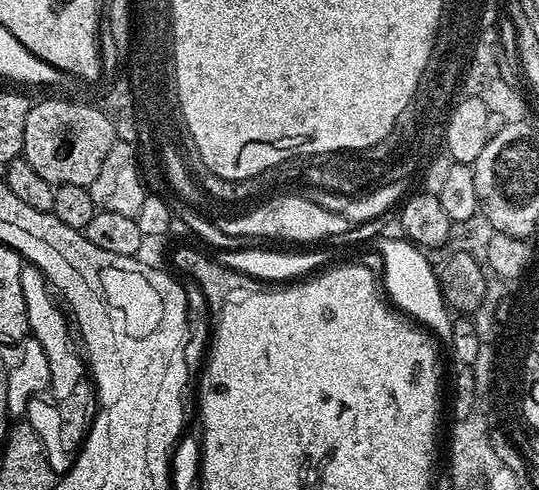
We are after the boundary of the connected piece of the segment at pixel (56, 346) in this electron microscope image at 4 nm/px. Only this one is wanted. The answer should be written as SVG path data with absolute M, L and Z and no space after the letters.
M32 264L22 265L21 283L23 284L23 300L27 304L27 320L29 321L29 333L34 340L42 345L46 354L47 362L50 365L50 380L48 393L53 393L52 401L61 403L67 396L74 392L75 388L84 383L87 378L87 366L83 361L83 354L80 349L73 347L73 338L69 335L69 326L65 323L66 311L53 303L49 295L50 283L44 274Z

